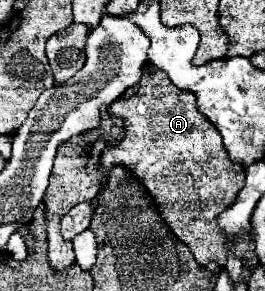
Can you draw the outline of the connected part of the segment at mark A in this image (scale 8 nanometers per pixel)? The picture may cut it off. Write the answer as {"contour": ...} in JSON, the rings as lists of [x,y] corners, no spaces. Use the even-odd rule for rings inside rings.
{"contour":[[[147,63],[143,67],[141,81],[125,91],[125,95],[121,95],[121,99],[111,105],[111,111],[125,121],[125,139],[121,139],[121,143],[109,147],[101,155],[101,175],[107,177],[113,163],[127,167],[149,189],[161,217],[171,227],[175,237],[189,247],[195,261],[203,267],[211,261],[223,267],[227,263],[227,251],[225,235],[221,235],[221,227],[217,227],[217,215],[225,211],[225,207],[229,207],[233,199],[237,199],[237,191],[241,189],[241,185],[245,185],[245,167],[241,167],[239,163],[231,163],[219,131],[197,111],[195,95],[189,95],[189,91],[175,87],[165,71]]]}

